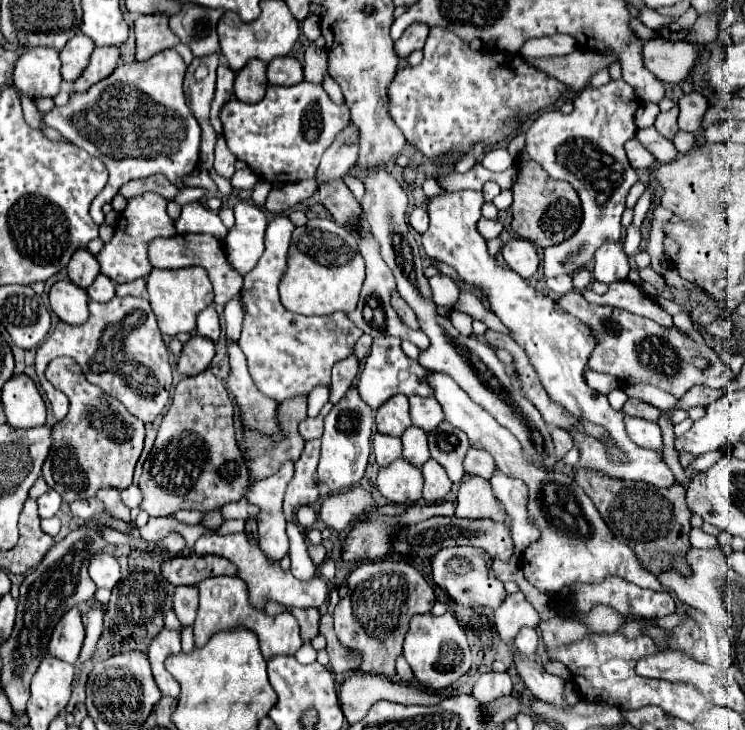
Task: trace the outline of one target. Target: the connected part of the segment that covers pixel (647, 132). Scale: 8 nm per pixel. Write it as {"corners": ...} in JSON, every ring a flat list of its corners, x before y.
{"corners":[[654,127,638,129,636,139,656,157,658,163,666,163,666,161,672,161,672,159,678,157,678,151,676,151,674,143,668,141,666,137,662,137]]}

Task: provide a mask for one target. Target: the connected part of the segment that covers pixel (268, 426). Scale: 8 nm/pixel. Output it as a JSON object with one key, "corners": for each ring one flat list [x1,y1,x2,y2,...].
{"corners":[[238,343,228,345,230,355,230,391,236,397,236,403,240,405,240,417,242,425,262,431,264,435,270,435,272,439,282,439,282,431,276,423,276,407,278,403,262,395,246,369,246,357,242,355]]}

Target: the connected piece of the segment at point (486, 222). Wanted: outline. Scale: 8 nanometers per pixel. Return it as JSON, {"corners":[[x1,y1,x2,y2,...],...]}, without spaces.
{"corners":[[480,217,480,221,478,221,478,231,480,231,480,235,488,241,488,239,494,239,494,237,498,237,500,233,502,233,502,223,500,221,492,221,492,219,486,219,486,217]]}

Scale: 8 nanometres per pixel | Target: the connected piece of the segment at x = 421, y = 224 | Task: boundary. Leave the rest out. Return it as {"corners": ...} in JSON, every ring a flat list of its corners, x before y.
{"corners":[[414,207,412,213,410,213,410,225,412,225,418,233,424,233,426,227,428,227,428,215,426,215,426,209]]}

